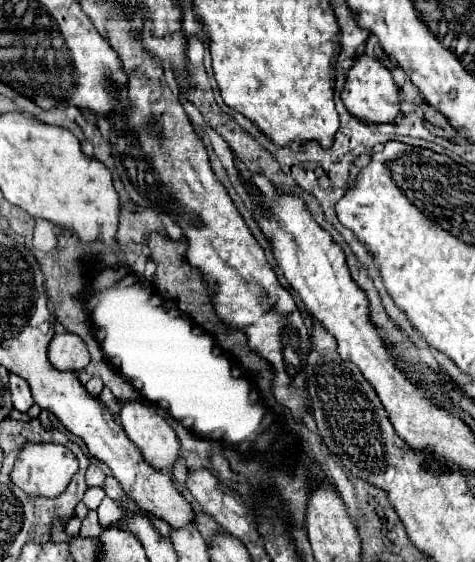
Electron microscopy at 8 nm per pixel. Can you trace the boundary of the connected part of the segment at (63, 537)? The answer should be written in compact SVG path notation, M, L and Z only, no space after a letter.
M56 520L51 529L51 540L53 542L62 543L68 542L71 538L73 538L73 536L69 536L69 534L65 532L65 524L62 523L61 520Z

